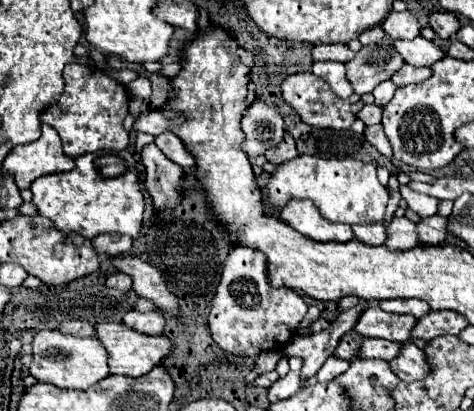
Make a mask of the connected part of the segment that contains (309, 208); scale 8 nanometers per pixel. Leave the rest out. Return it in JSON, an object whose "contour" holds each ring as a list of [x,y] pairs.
{"contour":[[[308,200],[290,202],[280,212],[280,218],[290,228],[316,242],[348,242],[352,238],[352,228],[348,224],[334,224],[324,220],[316,206]]]}

